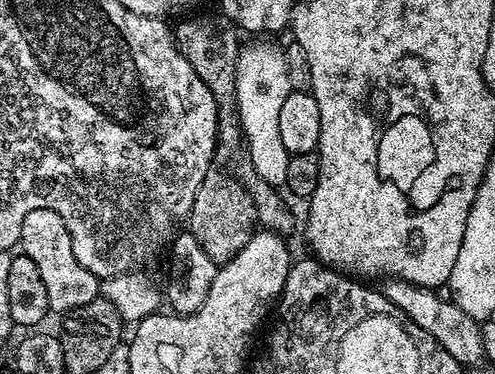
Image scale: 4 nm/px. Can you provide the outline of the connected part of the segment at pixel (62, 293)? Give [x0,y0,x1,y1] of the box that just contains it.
[19,208,99,316]

